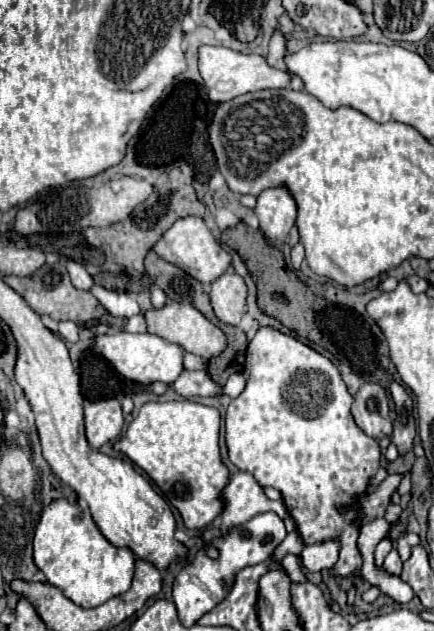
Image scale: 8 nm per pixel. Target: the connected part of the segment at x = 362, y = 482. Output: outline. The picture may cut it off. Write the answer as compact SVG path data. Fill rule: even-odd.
M260 327L258 333L254 335L254 339L250 341L248 345L248 353L246 353L246 389L236 397L232 399L232 403L228 405L228 413L226 413L226 445L228 445L228 455L230 455L230 461L240 469L240 471L248 471L252 473L258 483L262 487L274 487L282 493L282 499L286 503L286 509L290 511L290 515L294 517L296 525L298 525L298 531L300 535L304 537L304 541L308 545L314 545L318 541L328 541L328 539L340 539L342 543L342 551L340 551L340 559L336 563L336 567L332 569L334 575L356 575L360 573L360 567L362 567L362 555L356 547L356 539L358 539L358 525L354 523L356 515L358 515L358 507L356 507L356 497L366 491L368 487L368 479L378 471L380 467L380 447L376 443L376 439L368 437L356 423L354 423L354 417L350 413L350 405L352 405L352 395L348 393L342 377L340 377L340 371L336 369L336 365L332 361L328 361L326 357L322 357L320 353L316 353L314 349L306 347L304 343L296 341L294 337L290 335L284 335L272 327Z

